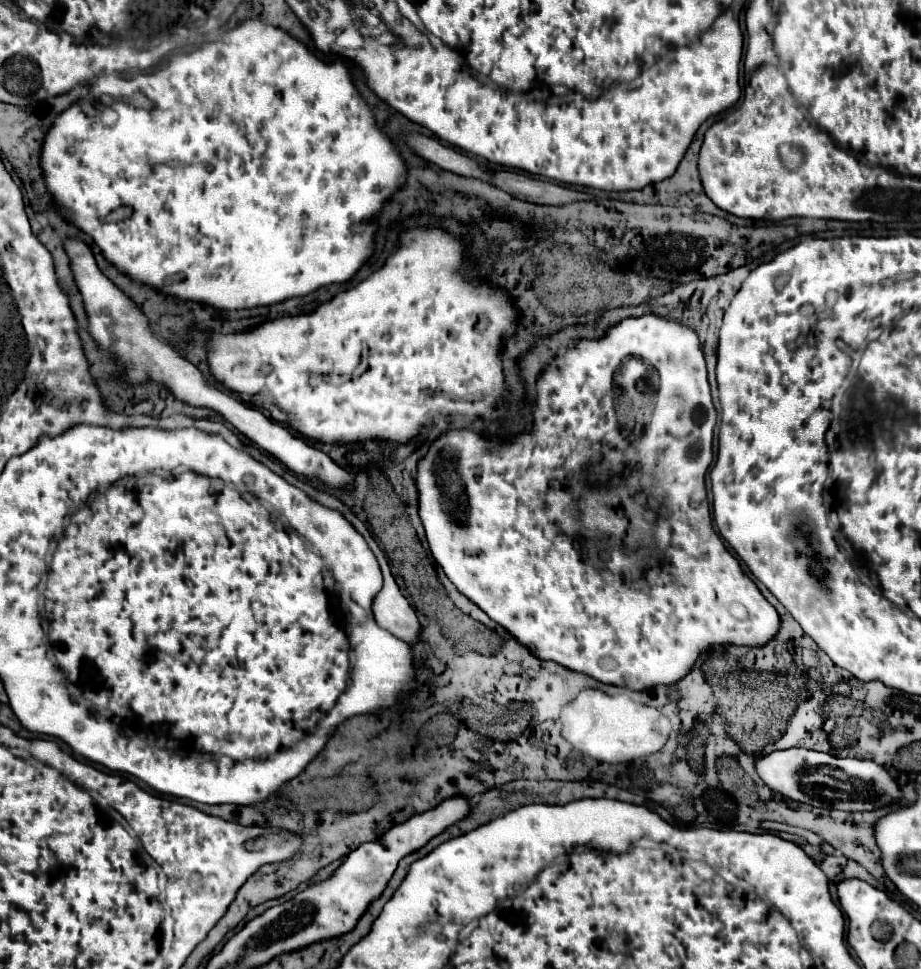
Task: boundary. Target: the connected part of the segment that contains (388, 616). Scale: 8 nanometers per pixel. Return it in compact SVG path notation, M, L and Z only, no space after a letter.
M376 547L374 555L380 563L380 571L384 577L384 585L378 591L378 595L374 597L374 617L378 617L380 627L390 631L398 639L402 639L406 643L414 643L414 639L418 637L416 613L412 611L406 597L398 591L398 585L390 573L384 553Z

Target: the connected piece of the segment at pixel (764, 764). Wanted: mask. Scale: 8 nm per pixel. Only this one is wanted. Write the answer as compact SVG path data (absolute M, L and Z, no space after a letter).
M802 747L772 751L764 757L758 757L754 759L754 769L772 791L792 801L822 809L872 811L890 805L900 797L900 789L894 777L886 769L878 767L874 761L840 759L830 753L818 753Z

